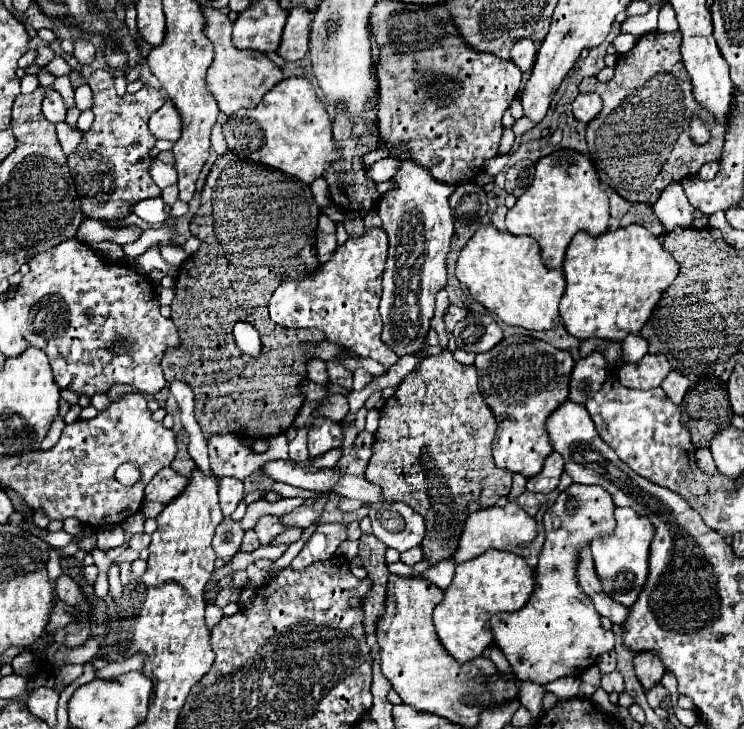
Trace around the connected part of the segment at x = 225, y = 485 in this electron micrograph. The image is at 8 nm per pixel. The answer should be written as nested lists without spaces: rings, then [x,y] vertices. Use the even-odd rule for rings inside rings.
[[[219,478],[219,502],[225,516],[231,516],[231,512],[237,508],[237,504],[243,500],[243,482],[237,478]]]

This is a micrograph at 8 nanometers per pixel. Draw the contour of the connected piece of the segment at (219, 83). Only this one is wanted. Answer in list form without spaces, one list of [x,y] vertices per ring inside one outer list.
[[[201,8],[201,12],[205,16],[203,32],[215,46],[215,58],[207,72],[207,88],[209,88],[211,96],[217,100],[219,110],[225,116],[231,116],[239,108],[255,108],[261,102],[263,94],[269,92],[279,80],[283,80],[281,70],[263,52],[235,48],[231,44],[233,22],[225,14],[221,14],[219,10],[213,10],[213,8]]]

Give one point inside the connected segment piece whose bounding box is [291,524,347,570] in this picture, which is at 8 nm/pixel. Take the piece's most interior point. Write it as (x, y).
(324, 542)

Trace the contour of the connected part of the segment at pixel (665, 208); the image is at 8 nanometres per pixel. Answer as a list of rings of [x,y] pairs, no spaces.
[[[673,182],[657,198],[657,202],[653,204],[653,212],[665,226],[665,232],[669,232],[675,228],[689,228],[695,208],[689,204],[681,182]]]

